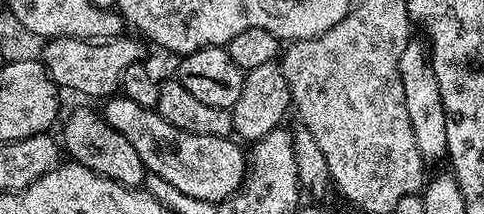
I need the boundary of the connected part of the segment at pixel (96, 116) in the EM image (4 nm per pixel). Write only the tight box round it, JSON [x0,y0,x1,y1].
[60,108,146,187]

